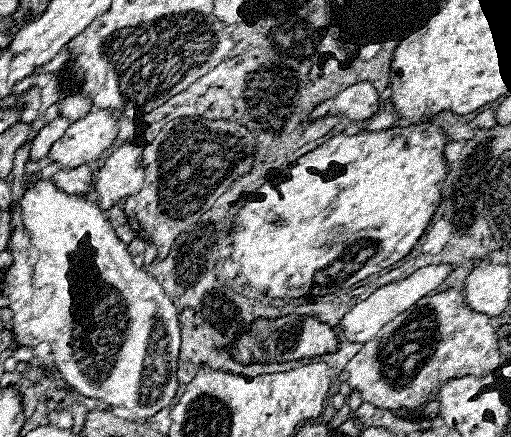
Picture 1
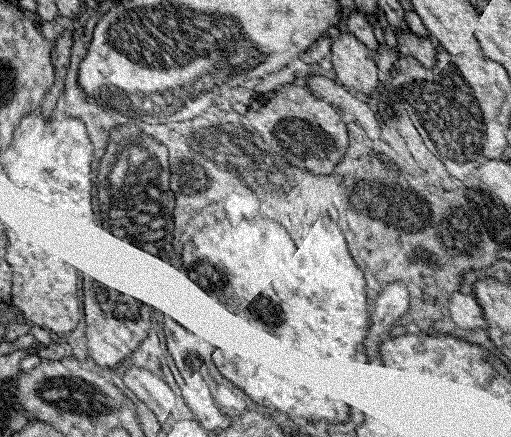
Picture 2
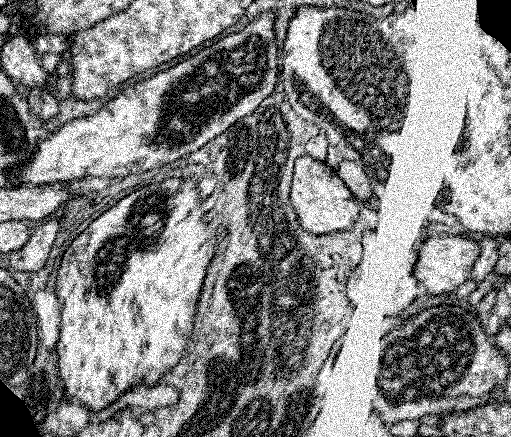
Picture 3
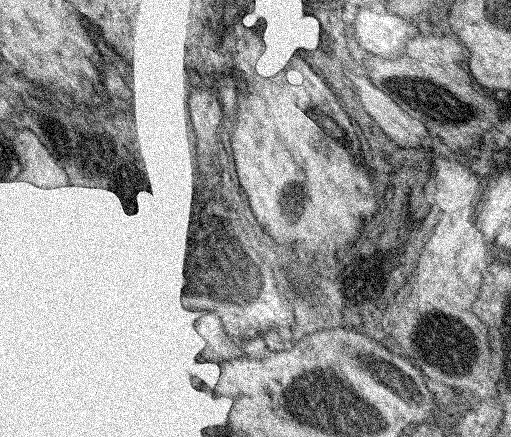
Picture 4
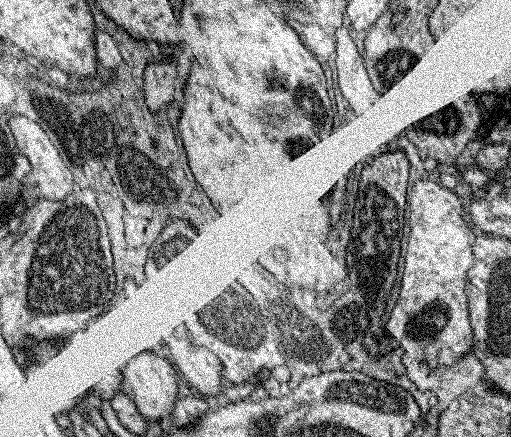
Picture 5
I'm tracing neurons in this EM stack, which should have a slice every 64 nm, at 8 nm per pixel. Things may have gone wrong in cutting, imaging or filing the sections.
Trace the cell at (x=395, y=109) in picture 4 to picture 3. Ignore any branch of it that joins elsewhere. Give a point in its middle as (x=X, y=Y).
(x=31, y=255)

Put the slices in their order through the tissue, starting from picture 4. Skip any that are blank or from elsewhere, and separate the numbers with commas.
4, 1, 5, 2, 3

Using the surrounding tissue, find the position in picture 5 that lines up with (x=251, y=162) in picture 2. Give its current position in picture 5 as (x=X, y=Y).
(x=287, y=319)

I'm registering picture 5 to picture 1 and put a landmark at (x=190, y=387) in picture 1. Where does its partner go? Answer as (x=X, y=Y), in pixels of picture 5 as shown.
(x=407, y=369)

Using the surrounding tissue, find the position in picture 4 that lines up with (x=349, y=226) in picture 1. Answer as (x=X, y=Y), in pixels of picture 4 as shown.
(x=313, y=134)

